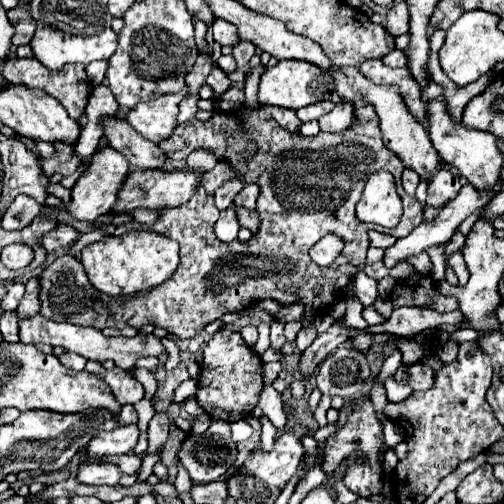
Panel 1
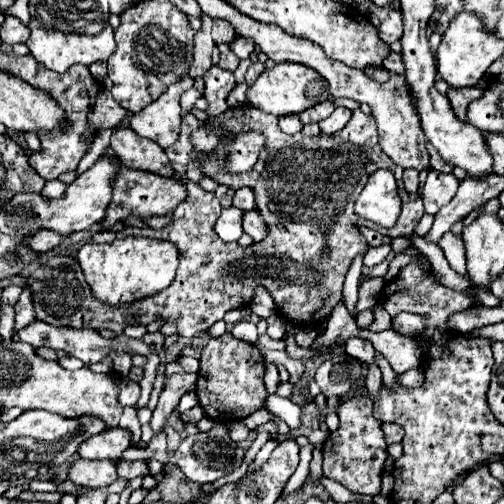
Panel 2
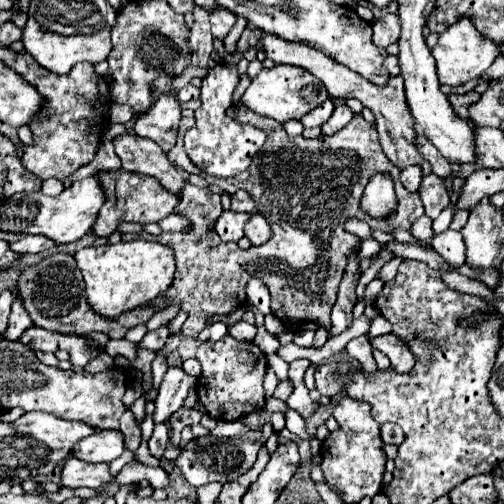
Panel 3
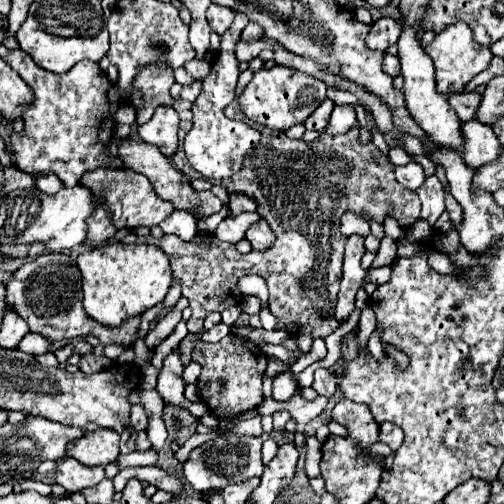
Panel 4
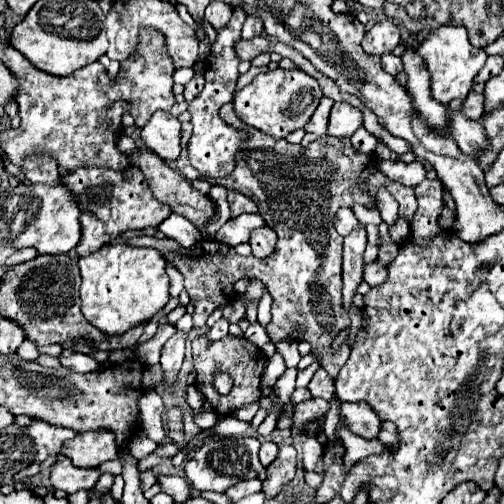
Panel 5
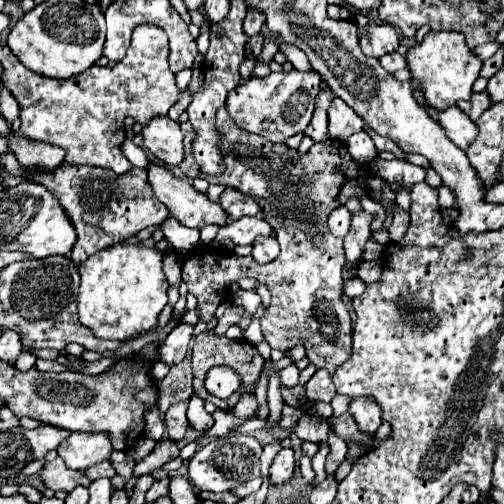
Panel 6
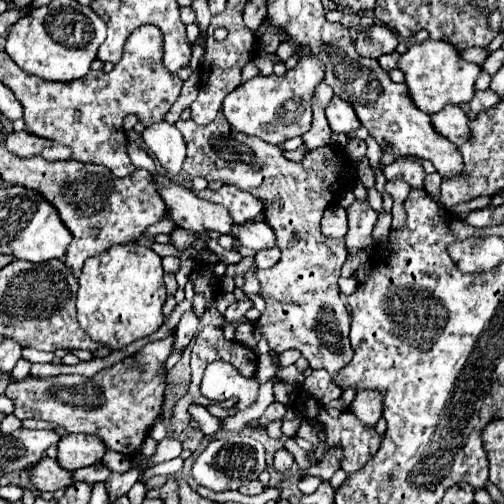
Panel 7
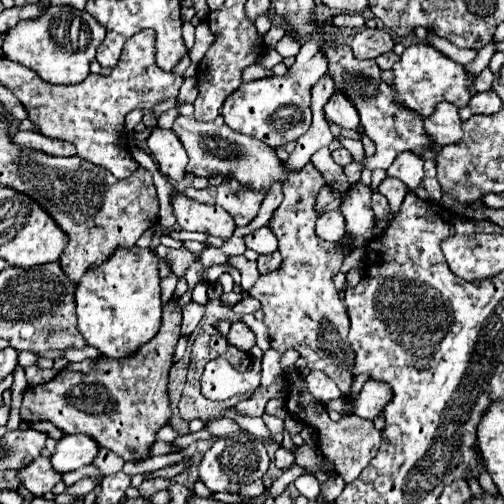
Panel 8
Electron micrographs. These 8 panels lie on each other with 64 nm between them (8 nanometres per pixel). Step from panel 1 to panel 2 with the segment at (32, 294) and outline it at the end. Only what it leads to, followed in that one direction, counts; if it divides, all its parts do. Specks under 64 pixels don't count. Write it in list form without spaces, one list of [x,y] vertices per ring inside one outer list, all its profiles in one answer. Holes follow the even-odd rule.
[[[24,288],[18,302],[14,304],[16,310],[16,332],[28,324],[32,324],[34,320],[34,308],[32,308],[32,300],[30,300],[30,290]]]

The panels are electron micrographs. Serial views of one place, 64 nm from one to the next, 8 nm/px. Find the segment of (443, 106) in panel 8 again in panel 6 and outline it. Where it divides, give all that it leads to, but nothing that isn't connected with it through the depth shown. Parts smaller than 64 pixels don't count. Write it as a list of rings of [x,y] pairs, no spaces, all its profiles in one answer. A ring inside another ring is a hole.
[[[452,106],[452,108],[438,112],[436,122],[444,128],[446,136],[462,150],[466,150],[478,134],[476,124],[458,106]]]

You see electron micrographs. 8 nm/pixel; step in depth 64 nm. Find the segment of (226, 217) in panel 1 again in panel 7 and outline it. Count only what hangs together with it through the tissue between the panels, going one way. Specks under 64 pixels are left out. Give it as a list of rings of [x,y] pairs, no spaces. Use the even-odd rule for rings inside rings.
[[[246,222],[242,226],[234,226],[232,234],[238,236],[242,246],[252,250],[266,250],[276,246],[276,238],[272,228],[266,222]]]

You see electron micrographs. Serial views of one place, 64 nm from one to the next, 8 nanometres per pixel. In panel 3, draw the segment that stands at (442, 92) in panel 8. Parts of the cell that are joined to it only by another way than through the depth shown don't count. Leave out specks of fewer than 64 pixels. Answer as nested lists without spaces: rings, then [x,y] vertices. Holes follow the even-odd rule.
[[[460,18],[456,24],[448,26],[446,32],[440,34],[436,46],[432,48],[438,80],[442,86],[460,86],[466,84],[468,80],[476,80],[482,72],[486,72],[486,68],[494,62],[498,54],[500,54],[498,44],[492,40],[484,40],[468,18]]]

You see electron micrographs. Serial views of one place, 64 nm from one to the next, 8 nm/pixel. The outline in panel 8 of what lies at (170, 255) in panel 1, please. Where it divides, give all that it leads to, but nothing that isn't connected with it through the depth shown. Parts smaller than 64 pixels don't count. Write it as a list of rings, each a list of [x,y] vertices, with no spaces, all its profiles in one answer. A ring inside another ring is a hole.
[[[120,248],[110,260],[102,266],[92,268],[84,274],[82,282],[76,288],[76,314],[78,314],[78,332],[84,336],[88,346],[98,348],[104,356],[120,360],[132,356],[142,344],[150,342],[160,330],[160,276],[158,276],[158,258],[144,248]]]

